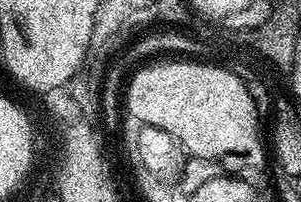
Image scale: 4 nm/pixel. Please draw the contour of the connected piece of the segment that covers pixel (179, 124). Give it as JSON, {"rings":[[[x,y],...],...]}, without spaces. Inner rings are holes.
{"rings":[[[158,60],[154,62],[155,66],[143,65],[133,71],[134,79],[131,80],[130,87],[126,86],[124,90],[124,106],[126,104],[129,116],[136,117],[144,125],[152,125],[162,130],[166,135],[173,137],[181,148],[198,150],[198,160],[216,160],[222,154],[246,154],[246,158],[261,163],[264,156],[262,134],[258,131],[260,110],[253,100],[251,87],[245,86],[233,69],[222,74],[226,68],[222,64],[217,70],[205,70],[202,60],[166,61],[170,60]]]}

